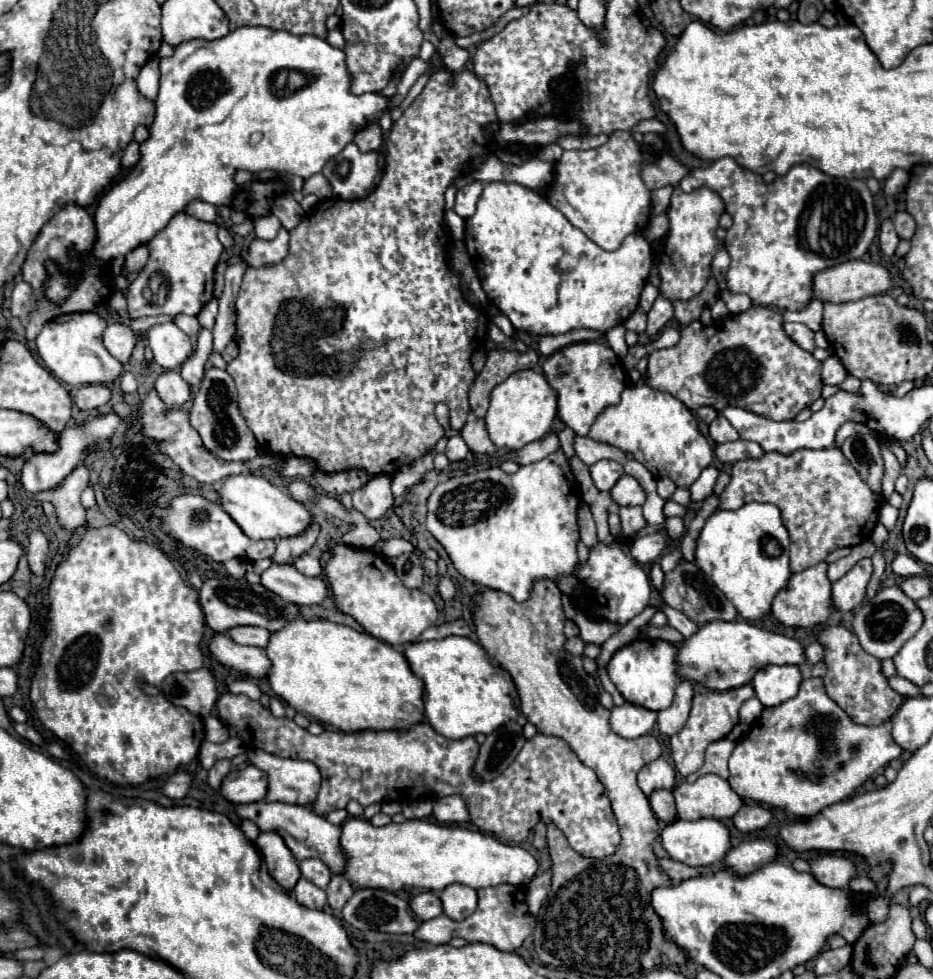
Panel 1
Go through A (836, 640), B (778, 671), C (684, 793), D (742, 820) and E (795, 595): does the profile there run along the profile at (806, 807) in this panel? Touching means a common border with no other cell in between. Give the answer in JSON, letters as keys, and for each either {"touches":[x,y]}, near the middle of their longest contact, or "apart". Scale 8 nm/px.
{"A":{"touches":[846,712]},"B":{"touches":[789,698]},"C":{"touches":[734,791]},"D":{"touches":[757,802]},"E":"apart"}

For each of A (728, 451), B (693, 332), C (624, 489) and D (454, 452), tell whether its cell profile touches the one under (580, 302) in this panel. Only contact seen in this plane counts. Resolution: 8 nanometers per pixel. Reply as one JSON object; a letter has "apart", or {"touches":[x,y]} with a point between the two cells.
{"A":"apart","B":"apart","C":"apart","D":"apart"}

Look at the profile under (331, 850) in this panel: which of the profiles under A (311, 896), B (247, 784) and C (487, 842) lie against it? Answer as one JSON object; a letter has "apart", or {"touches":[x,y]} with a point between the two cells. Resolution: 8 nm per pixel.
{"A":"apart","B":{"touches":[249,803]},"C":{"touches":[341,850]}}

